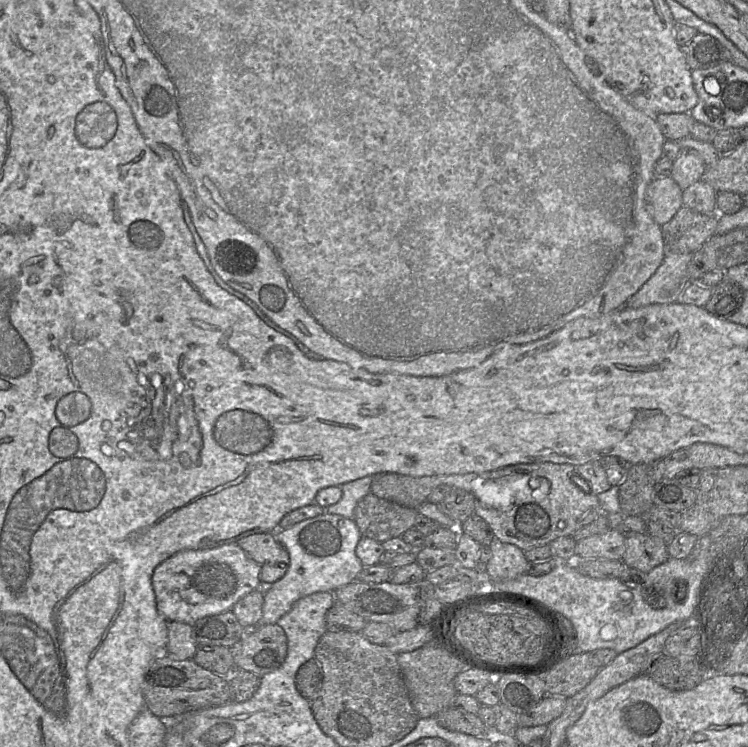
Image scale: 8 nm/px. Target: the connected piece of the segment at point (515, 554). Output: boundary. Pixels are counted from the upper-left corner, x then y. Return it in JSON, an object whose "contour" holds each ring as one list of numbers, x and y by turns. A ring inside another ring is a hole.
{"contour":[[496,537,490,546,491,558,486,573,492,582,515,579,526,573,528,560,525,551,509,543,503,543]]}

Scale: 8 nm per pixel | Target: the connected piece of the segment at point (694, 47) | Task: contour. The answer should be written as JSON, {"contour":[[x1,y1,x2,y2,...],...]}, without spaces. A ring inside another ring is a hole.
{"contour":[[698,33,685,46,681,47,691,71,707,69,724,62,732,61,731,53,714,37]]}

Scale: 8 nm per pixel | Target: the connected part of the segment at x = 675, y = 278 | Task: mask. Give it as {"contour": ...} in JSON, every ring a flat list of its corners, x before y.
{"contour":[[668,251,654,275,625,307,636,309,652,304,677,303,679,296,690,284,688,267,693,254]]}

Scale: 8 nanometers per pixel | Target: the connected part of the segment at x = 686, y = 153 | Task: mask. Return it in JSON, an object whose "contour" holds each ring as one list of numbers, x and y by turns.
{"contour":[[680,148,680,154,673,163,671,177,684,191,701,180,706,169,706,163,695,150]]}

